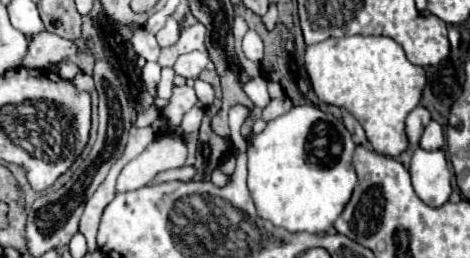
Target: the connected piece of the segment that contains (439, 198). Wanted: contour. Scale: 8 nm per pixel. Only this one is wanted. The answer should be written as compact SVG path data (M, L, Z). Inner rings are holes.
M416 148L410 162L412 186L418 198L430 206L440 208L448 202L452 192L452 174L442 150Z

